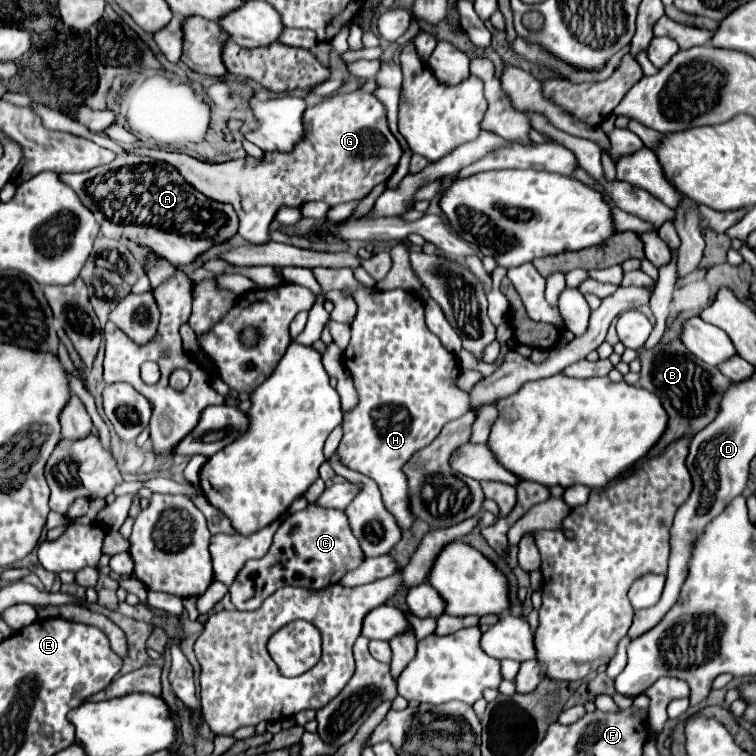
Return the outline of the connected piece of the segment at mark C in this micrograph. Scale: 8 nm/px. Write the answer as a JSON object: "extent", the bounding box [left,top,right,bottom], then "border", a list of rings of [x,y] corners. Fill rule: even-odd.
{"extent":[229,504,363,610],"border":[[[309,504],[305,510],[289,514],[281,522],[275,540],[263,558],[247,560],[243,564],[229,588],[231,602],[237,610],[257,610],[267,596],[283,586],[321,590],[339,582],[347,570],[359,568],[363,560],[363,550],[349,528],[347,514],[343,510]]]}

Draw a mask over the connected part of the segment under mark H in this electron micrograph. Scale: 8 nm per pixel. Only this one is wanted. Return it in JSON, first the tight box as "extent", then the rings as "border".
{"extent":[313,268,467,528],"border":[[[313,268],[313,272],[325,292],[345,288],[357,302],[357,314],[351,323],[351,340],[343,354],[343,364],[353,378],[359,402],[343,414],[343,438],[337,448],[339,460],[347,468],[373,478],[381,490],[387,510],[393,512],[397,524],[401,528],[409,528],[413,518],[407,504],[407,480],[403,478],[401,468],[419,448],[431,444],[447,422],[467,412],[467,392],[459,392],[459,388],[455,388],[455,378],[459,376],[457,358],[453,352],[445,350],[441,340],[425,326],[423,302],[415,294],[405,290],[381,292],[367,288],[355,278],[353,268]]]}

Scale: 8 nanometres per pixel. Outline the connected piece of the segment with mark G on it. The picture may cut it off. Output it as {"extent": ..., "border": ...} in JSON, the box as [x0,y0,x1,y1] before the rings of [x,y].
{"extent":[141,90,403,244],"border":[[[363,90],[327,96],[319,104],[309,106],[303,114],[303,128],[305,128],[305,134],[291,152],[265,152],[261,160],[247,156],[239,160],[213,164],[213,162],[203,162],[199,158],[193,158],[189,154],[179,154],[179,152],[163,152],[163,150],[151,150],[151,148],[141,148],[141,152],[167,154],[167,162],[175,166],[179,174],[185,178],[185,182],[191,184],[197,192],[205,194],[207,198],[215,202],[231,204],[235,208],[239,216],[239,232],[247,242],[263,244],[263,240],[269,240],[267,224],[275,218],[279,206],[299,208],[307,202],[317,202],[317,200],[329,206],[337,206],[341,202],[363,200],[377,184],[389,180],[389,176],[395,172],[399,158],[403,154],[397,138],[387,128],[383,104],[373,94],[363,92]]]}

